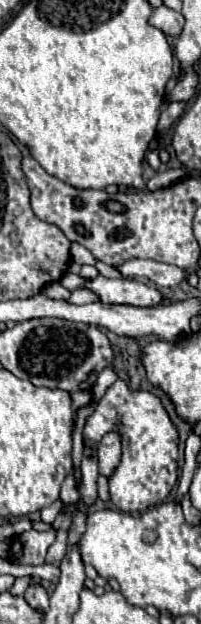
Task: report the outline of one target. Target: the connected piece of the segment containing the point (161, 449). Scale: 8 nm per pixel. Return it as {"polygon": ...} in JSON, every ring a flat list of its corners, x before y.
{"polygon":[[116,379,112,387,98,401,94,413,84,425,84,445,96,447,96,437,120,427,122,459,108,477,110,501,120,511,146,511,150,505,162,503,172,491,179,477,178,432,172,425,160,399,148,391,132,391,124,379]]}

